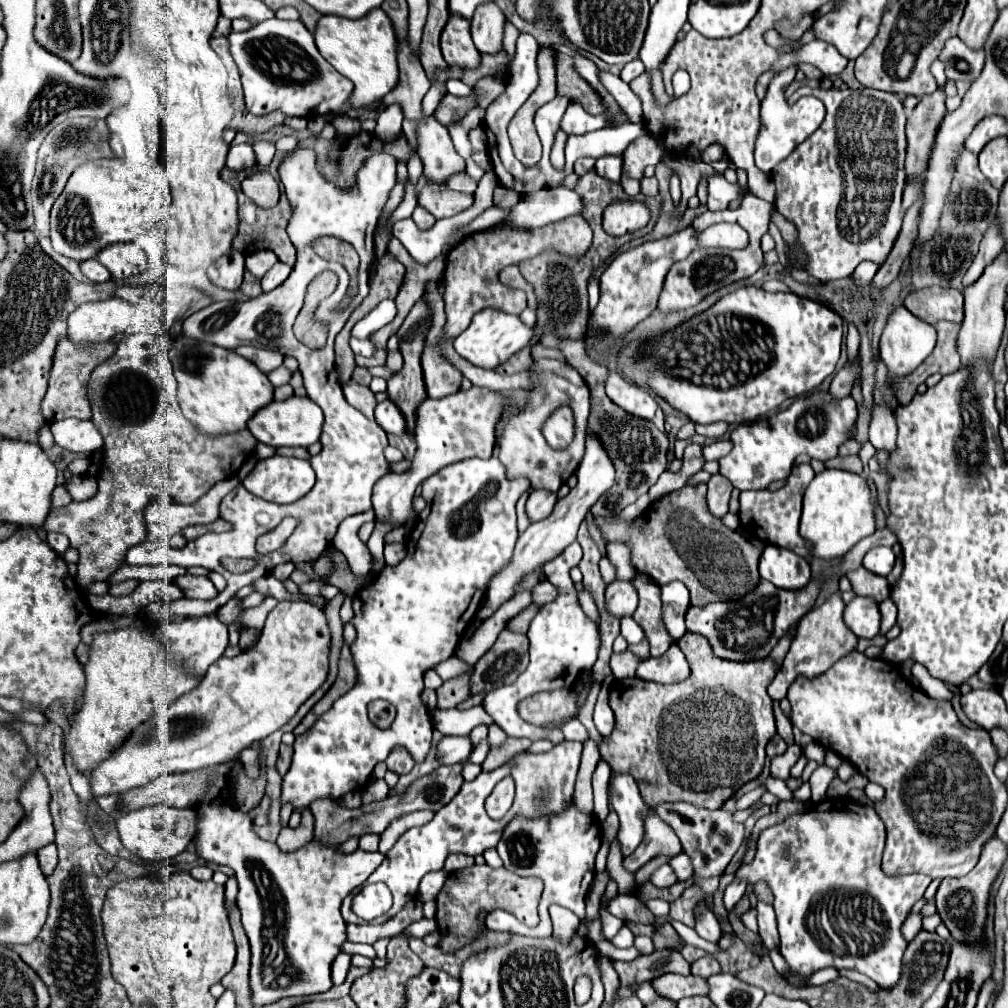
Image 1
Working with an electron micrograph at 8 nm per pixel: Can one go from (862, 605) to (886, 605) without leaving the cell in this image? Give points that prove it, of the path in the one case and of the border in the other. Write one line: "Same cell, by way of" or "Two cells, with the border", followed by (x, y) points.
Two cells, with the border (880, 603), (879, 610), (881, 611), (882, 616), (882, 628), (880, 634)

